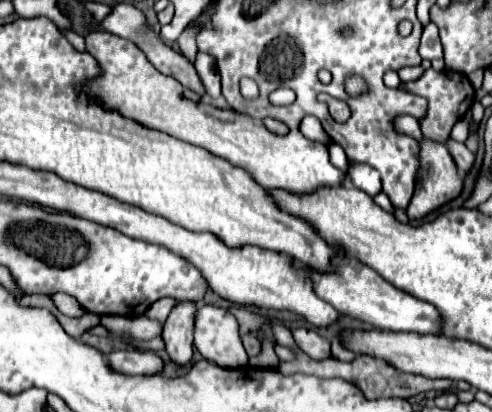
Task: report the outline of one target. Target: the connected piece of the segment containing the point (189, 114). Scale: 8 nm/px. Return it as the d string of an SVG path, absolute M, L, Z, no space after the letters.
M92 32L86 36L86 50L104 70L100 80L90 82L88 90L92 96L100 98L106 108L114 108L122 116L140 120L140 124L168 132L182 142L206 148L208 152L226 158L234 166L248 170L264 188L280 188L302 196L314 194L320 188L346 184L348 176L330 162L326 144L308 140L300 130L288 130L288 134L280 136L264 128L260 120L240 112L220 110L202 100L194 102L184 98L182 84L156 72L136 44L126 42L120 36L112 36L110 32Z

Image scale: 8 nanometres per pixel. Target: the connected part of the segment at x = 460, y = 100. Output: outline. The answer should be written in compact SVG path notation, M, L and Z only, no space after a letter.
M430 68L418 80L402 84L402 88L428 100L428 112L420 120L420 130L422 130L424 136L428 136L432 140L440 140L440 142L444 142L450 136L450 130L452 130L454 122L458 122L474 102L474 88L472 88L470 80L464 74L452 72L452 70L436 72L436 70Z

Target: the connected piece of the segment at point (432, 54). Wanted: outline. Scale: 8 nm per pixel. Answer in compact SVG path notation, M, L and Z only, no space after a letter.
M430 22L424 32L422 32L422 40L420 40L420 56L426 60L434 60L434 58L442 58L442 44L438 38L438 26L434 22Z

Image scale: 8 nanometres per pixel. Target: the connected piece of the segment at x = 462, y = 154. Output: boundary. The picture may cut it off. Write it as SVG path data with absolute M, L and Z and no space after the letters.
M448 138L448 140L446 140L446 146L448 146L448 150L450 150L450 154L452 154L458 170L460 170L462 174L468 172L470 166L472 166L472 162L474 162L474 154L472 154L462 142L456 142L454 138Z

